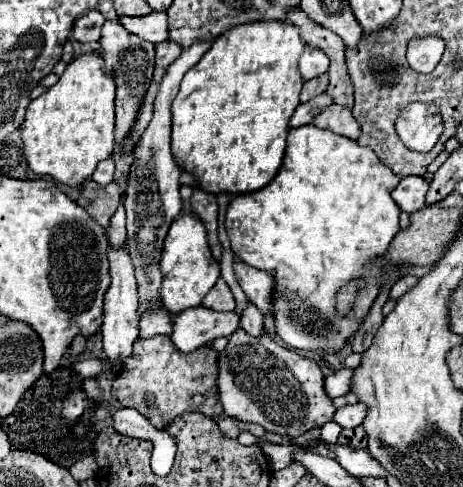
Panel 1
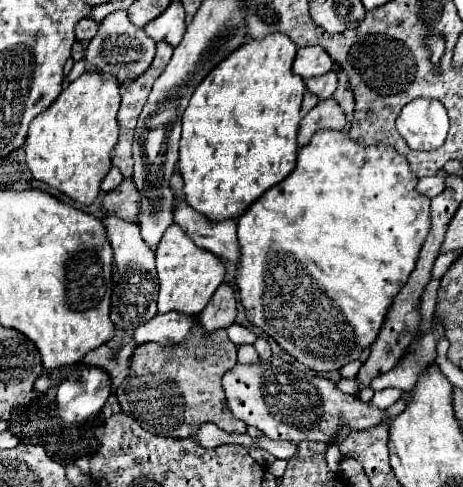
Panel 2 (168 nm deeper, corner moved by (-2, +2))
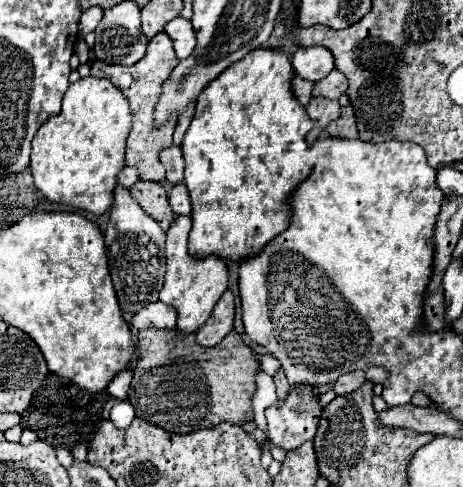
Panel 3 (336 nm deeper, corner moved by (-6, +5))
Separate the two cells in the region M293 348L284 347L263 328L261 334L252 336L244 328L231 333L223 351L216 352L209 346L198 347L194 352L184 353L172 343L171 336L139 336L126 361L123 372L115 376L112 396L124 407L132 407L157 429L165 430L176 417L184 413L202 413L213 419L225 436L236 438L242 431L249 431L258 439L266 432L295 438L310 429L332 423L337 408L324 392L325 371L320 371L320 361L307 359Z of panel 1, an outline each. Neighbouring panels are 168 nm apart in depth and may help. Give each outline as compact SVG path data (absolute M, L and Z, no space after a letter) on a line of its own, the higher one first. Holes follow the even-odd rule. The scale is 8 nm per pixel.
M244 328L231 333L228 344L219 352L217 359L217 389L220 404L226 415L242 422L256 423L267 432L295 438L306 434L310 429L321 428L325 423L332 423L337 408L324 392L325 371L320 371L320 361L307 359L293 348L284 347L263 328L261 334L252 336Z
M158 335L148 338L139 336L133 344L132 354L128 357L123 372L115 376L114 384L112 384L112 396L118 399L122 406L136 409L145 417L145 420L148 420L157 429L165 430L166 426L176 420L176 417L180 417L184 413L197 412L213 419L220 431L227 437L236 438L240 432L249 431L258 439L262 439L267 431L261 428L261 425L239 421L224 412L217 389L218 356L219 352L209 348L208 345L198 347L194 352L184 353L174 346L171 336Z

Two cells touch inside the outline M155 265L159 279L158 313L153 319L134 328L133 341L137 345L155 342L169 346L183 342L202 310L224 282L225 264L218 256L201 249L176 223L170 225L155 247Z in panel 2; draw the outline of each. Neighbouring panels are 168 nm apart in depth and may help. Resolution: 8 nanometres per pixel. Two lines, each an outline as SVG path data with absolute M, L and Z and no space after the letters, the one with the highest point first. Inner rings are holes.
M176 223L168 227L167 231L162 235L160 243L155 247L155 265L159 279L157 309L160 313L177 311L181 315L197 318L212 299L214 292L218 290L218 286L225 281L224 261L211 253L211 251L198 247Z
M177 311L158 312L153 319L134 328L133 341L137 345L149 342L165 346L176 345L191 334L194 324L197 324L197 318L181 315Z

